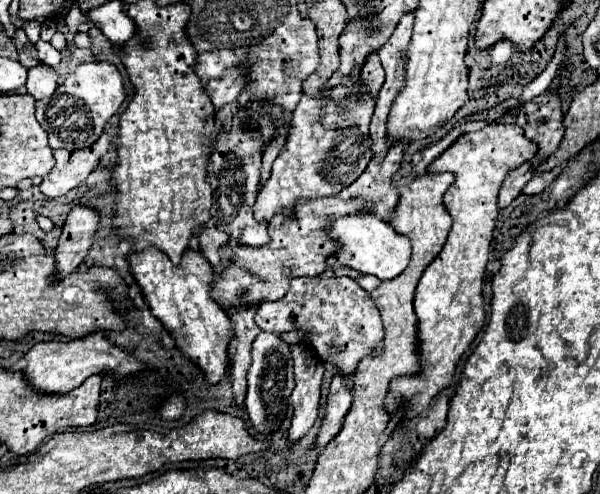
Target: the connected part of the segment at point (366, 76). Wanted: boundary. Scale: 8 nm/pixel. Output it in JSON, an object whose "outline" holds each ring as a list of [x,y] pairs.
{"outline":[[[371,52],[369,60],[365,60],[365,68],[361,70],[361,80],[371,94],[375,94],[375,96],[379,94],[383,80],[385,80],[385,70],[381,68],[381,60],[379,60],[377,52]]]}

